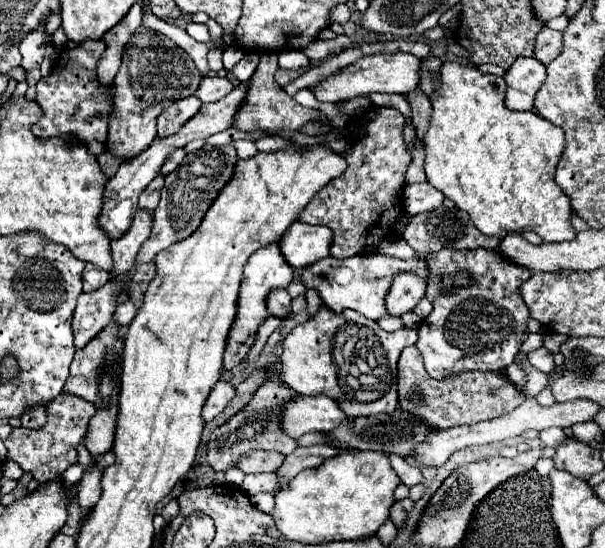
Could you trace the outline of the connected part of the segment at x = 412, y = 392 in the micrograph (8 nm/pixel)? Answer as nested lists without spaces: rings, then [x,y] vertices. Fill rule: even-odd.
[[[406,347],[398,361],[398,403],[402,411],[412,413],[422,419],[430,429],[448,429],[460,425],[472,425],[480,421],[490,421],[514,411],[524,401],[518,387],[502,373],[492,371],[470,371],[456,377],[432,379],[426,369],[418,349]]]

